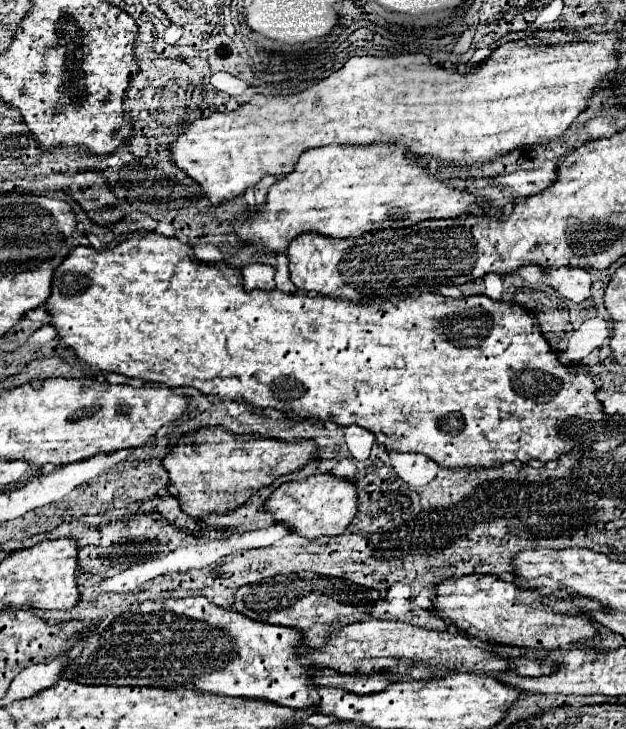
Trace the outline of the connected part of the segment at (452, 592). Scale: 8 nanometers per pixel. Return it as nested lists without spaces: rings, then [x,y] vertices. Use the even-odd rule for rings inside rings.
[[[464,575],[444,579],[434,587],[436,601],[434,615],[450,621],[460,631],[496,645],[512,645],[524,649],[560,649],[574,645],[580,639],[592,639],[598,629],[588,621],[588,615],[556,615],[552,607],[544,605],[538,591],[518,591],[514,583],[504,583],[494,575]]]

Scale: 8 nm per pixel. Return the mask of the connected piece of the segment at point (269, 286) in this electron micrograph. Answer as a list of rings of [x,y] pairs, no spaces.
[[[246,265],[240,271],[244,277],[246,291],[254,291],[254,289],[272,291],[272,289],[276,289],[276,283],[274,283],[276,269],[274,267],[270,267],[270,265]]]

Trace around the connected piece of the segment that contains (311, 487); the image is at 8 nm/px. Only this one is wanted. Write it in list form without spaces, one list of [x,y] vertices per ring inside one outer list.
[[[330,473],[312,475],[300,483],[284,483],[280,485],[264,503],[264,509],[274,517],[276,523],[286,525],[290,531],[306,537],[308,541],[320,537],[336,537],[340,535],[356,515],[356,487],[352,481],[338,479]]]

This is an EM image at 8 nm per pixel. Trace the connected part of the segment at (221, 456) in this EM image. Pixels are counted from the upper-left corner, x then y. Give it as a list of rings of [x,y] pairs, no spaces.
[[[228,437],[224,443],[196,443],[180,441],[162,461],[168,471],[170,483],[178,489],[180,509],[190,517],[200,517],[202,513],[228,513],[244,505],[258,489],[272,485],[278,477],[302,469],[310,459],[314,459],[316,443],[308,441],[278,441],[278,439],[256,439],[256,437]]]

